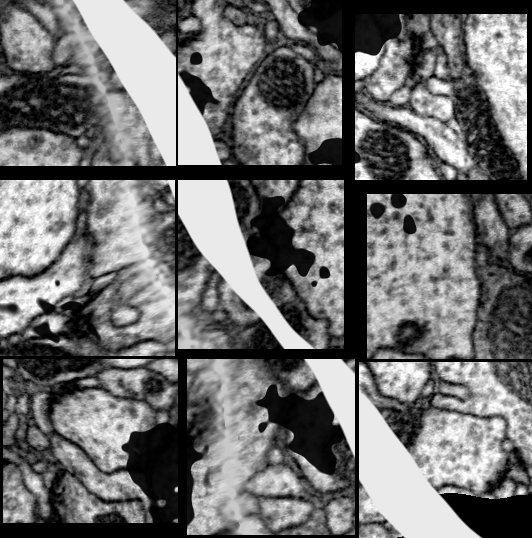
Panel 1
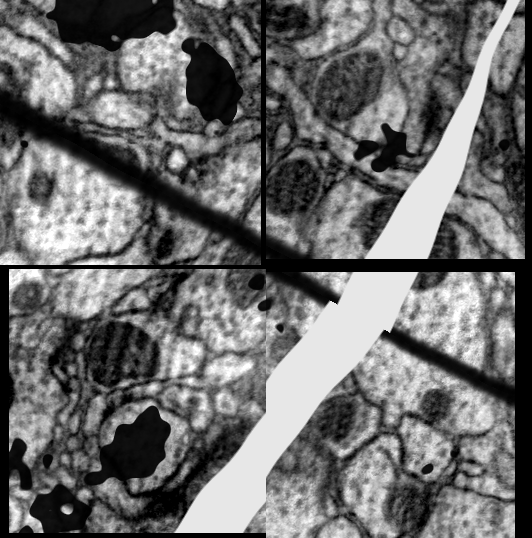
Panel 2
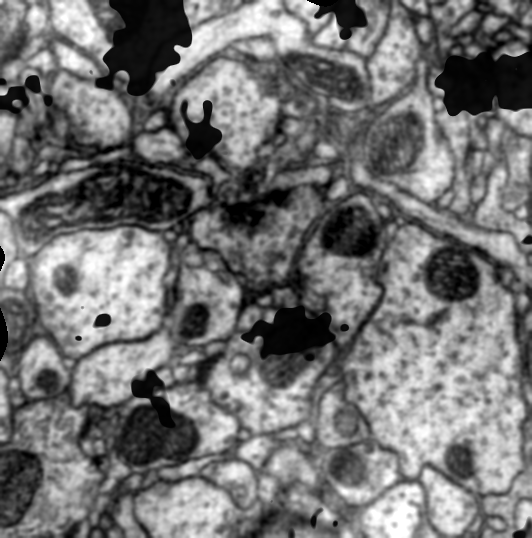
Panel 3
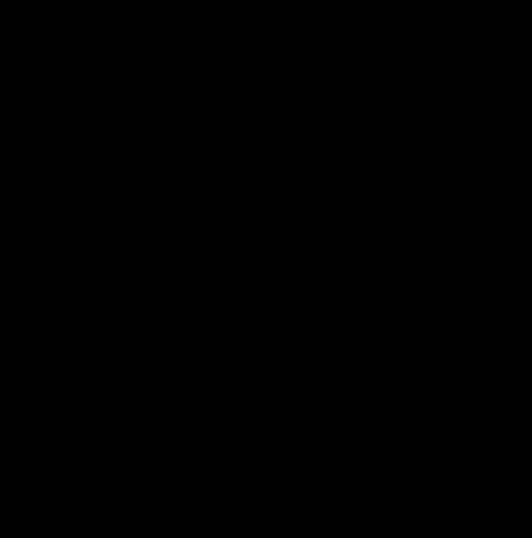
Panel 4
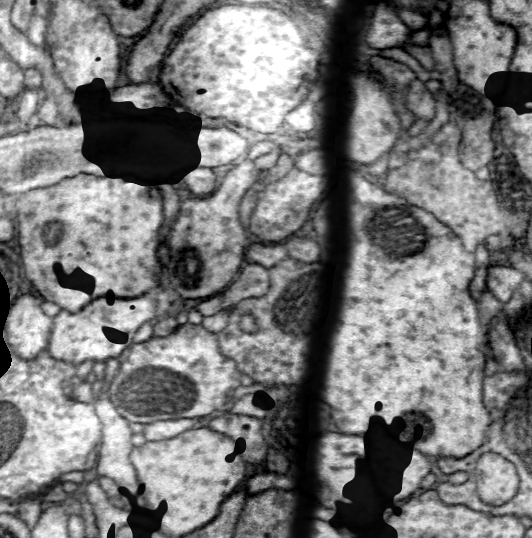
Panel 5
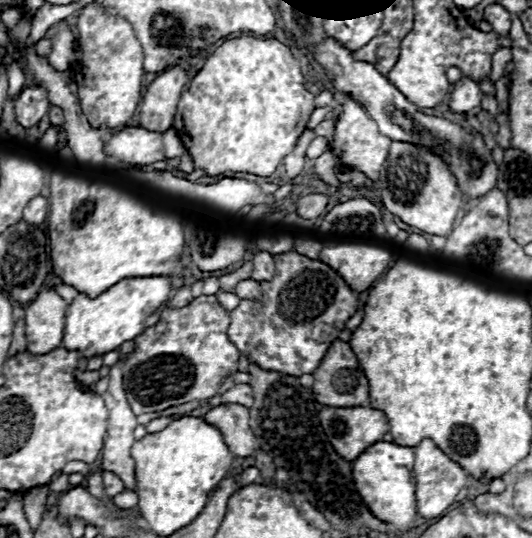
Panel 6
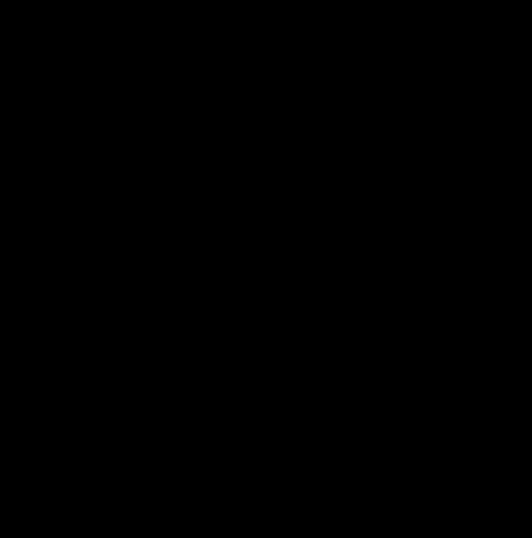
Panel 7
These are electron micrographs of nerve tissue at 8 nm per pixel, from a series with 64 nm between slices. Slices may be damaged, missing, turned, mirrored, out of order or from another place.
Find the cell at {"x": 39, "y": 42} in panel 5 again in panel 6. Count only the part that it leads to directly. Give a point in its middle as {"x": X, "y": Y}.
{"x": 65, "y": 45}

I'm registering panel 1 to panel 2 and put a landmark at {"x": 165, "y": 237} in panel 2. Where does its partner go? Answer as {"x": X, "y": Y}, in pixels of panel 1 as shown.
{"x": 97, "y": 247}

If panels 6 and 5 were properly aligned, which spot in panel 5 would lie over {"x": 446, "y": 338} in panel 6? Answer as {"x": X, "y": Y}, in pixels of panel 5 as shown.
{"x": 383, "y": 330}

